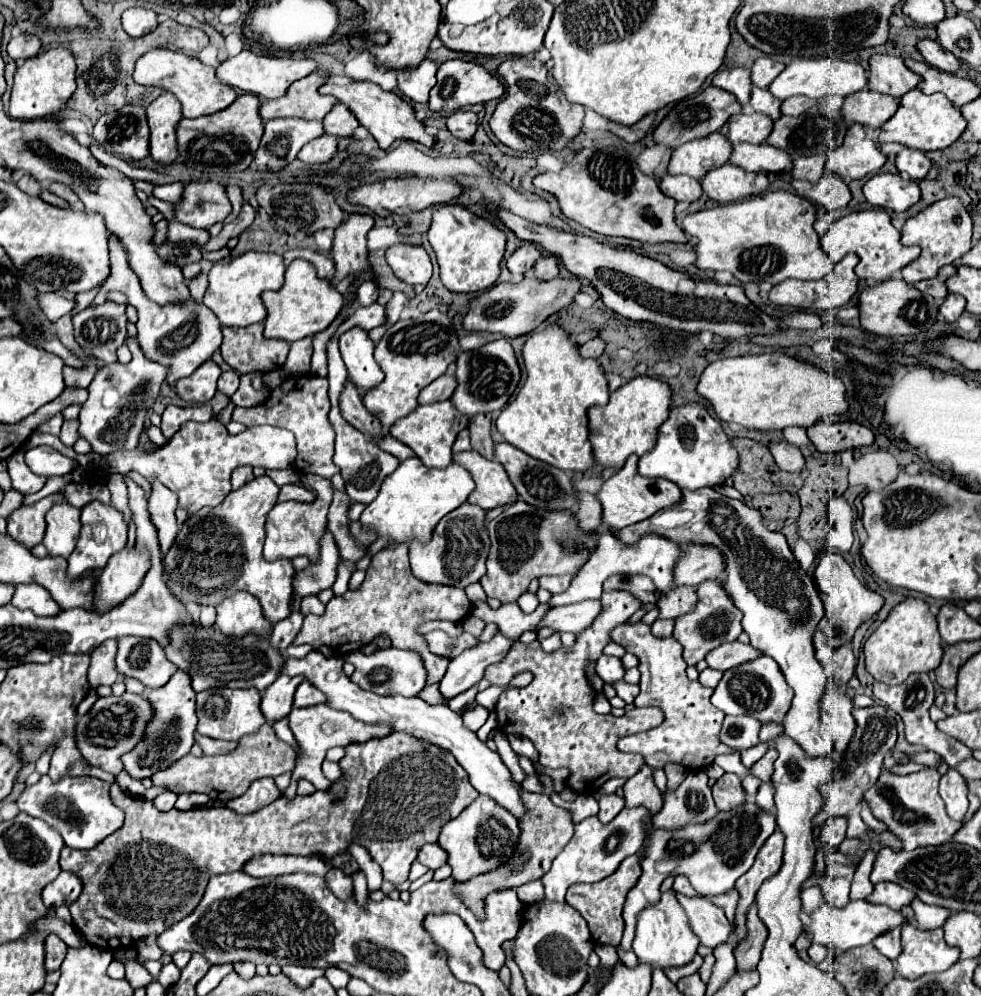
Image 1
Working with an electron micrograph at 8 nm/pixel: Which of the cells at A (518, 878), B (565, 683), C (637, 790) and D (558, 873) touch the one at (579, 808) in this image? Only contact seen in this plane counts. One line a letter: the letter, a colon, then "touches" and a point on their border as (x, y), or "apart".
A: touches (561, 807)
B: touches (586, 794)
C: apart
D: touches (585, 819)

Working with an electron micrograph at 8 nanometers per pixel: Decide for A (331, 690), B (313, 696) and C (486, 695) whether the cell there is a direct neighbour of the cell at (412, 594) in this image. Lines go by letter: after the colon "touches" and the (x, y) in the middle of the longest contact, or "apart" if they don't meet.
A: touches (327, 655)
B: apart
C: apart

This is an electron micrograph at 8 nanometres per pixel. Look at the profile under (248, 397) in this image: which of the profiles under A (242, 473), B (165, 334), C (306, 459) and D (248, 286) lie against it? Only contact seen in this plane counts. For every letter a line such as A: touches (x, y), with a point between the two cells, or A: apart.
A: apart
B: apart
C: touches (260, 402)
D: apart

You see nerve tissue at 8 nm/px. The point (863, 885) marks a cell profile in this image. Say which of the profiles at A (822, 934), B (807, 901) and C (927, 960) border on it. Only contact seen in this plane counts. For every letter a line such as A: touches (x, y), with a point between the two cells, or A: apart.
A: touches (858, 899)
B: apart
C: apart

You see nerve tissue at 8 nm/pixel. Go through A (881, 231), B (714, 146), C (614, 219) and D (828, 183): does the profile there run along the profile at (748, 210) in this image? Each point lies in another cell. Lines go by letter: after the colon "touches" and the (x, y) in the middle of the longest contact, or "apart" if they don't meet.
A: touches (825, 251)
B: apart
C: touches (683, 230)
D: touches (804, 197)

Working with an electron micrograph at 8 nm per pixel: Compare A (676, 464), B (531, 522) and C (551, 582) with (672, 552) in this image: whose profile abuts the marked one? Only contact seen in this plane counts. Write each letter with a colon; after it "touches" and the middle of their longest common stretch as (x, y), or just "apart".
A: apart
B: touches (583, 565)
C: touches (565, 589)

